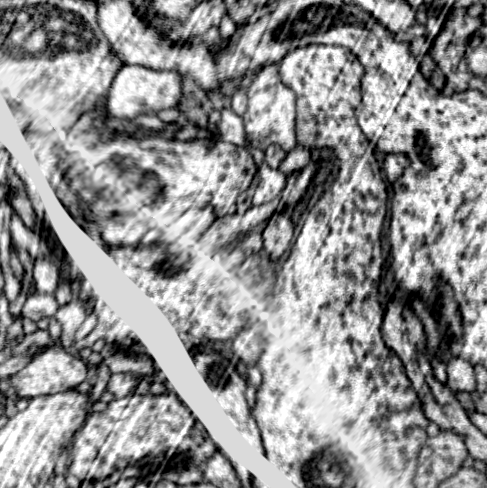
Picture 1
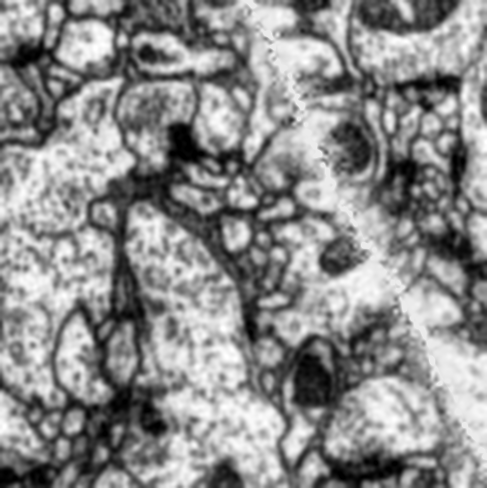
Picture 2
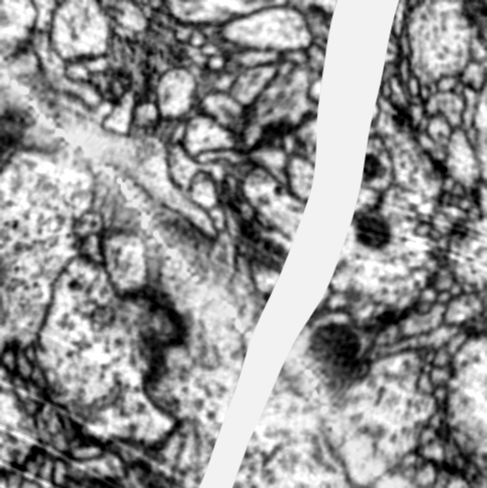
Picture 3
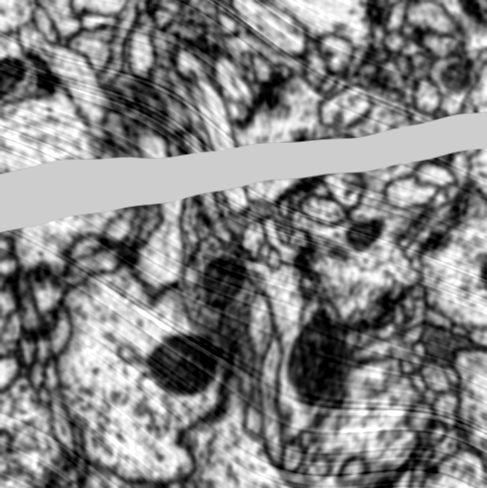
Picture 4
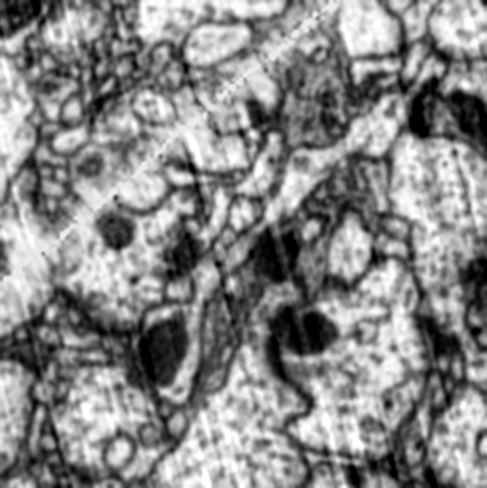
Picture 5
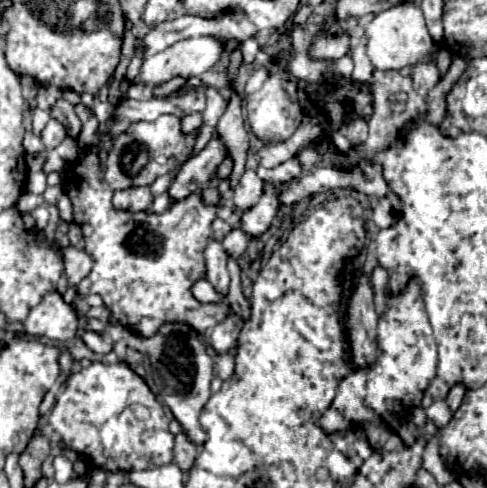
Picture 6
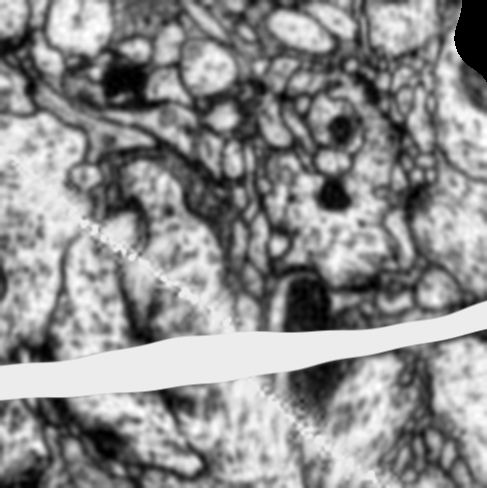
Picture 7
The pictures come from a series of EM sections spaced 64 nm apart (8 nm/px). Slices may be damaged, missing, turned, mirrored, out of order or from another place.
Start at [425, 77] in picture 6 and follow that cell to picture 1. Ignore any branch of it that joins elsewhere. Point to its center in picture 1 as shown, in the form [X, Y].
[420, 46]

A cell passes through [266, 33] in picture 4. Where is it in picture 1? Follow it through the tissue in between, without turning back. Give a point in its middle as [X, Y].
[139, 90]

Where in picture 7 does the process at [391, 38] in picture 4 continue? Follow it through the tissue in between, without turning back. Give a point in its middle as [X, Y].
[341, 24]

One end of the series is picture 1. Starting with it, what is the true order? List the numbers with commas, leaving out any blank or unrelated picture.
1, 2, 6, 7, 3, 5, 4

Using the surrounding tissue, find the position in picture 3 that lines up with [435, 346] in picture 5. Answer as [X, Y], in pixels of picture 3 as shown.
[30, 327]

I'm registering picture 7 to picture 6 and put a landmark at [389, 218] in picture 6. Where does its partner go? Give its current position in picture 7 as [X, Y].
[87, 179]

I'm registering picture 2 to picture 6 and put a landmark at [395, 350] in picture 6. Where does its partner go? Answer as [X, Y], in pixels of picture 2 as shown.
[95, 358]

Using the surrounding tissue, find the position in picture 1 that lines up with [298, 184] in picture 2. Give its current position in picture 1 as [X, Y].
[214, 201]

